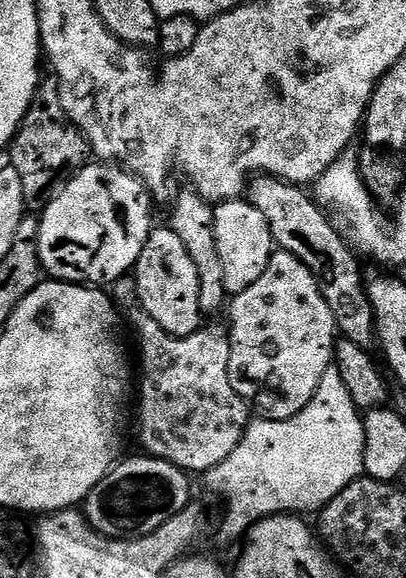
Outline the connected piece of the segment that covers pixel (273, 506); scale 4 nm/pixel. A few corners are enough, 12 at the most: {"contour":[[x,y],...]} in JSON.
{"contour":[[337,368],[296,416],[251,421],[205,471],[222,534],[321,512],[364,474]]}

